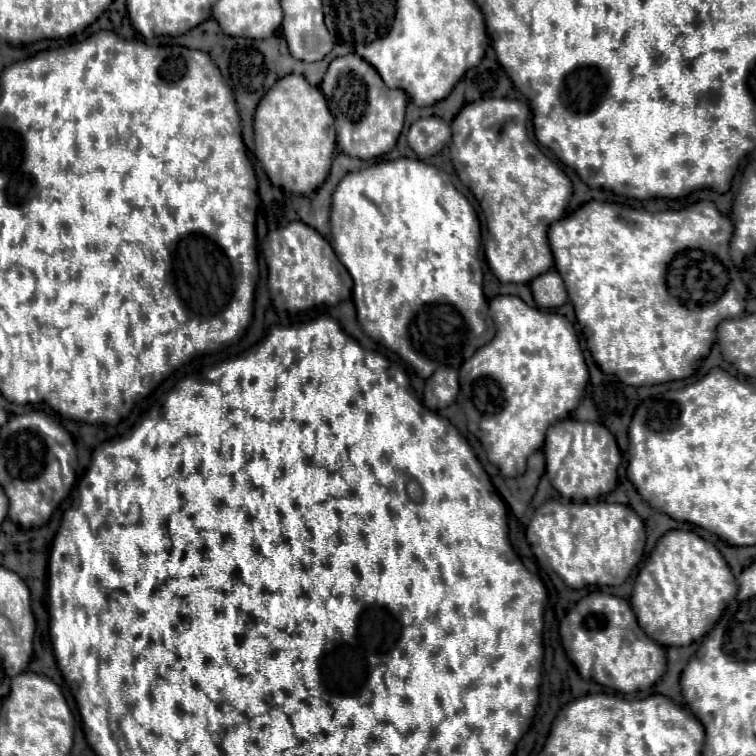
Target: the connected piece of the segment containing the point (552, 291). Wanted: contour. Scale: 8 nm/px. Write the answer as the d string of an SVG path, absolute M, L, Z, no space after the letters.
M552 268L530 282L532 296L538 308L558 308L566 302L566 288L560 274Z

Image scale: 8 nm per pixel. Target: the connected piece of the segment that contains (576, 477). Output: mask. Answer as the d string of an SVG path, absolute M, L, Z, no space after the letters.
M570 418L552 424L546 432L544 442L546 474L552 486L570 500L592 500L600 498L616 488L620 450L608 428L594 422L574 422Z

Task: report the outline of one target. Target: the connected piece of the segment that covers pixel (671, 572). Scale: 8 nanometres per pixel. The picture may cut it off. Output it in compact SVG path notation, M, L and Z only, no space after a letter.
M670 530L658 540L648 562L640 568L634 582L634 592L630 596L630 606L638 616L640 628L652 640L656 640L662 646L688 646L692 642L700 642L702 636L716 624L722 610L734 600L736 590L738 586L734 574L730 572L730 566L726 564L726 560L714 544L706 542L696 532Z

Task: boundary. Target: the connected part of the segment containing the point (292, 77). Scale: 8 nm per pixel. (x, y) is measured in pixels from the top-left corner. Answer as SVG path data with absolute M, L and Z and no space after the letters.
M288 74L280 78L260 100L256 114L254 114L254 142L256 142L256 158L258 164L264 168L268 178L274 186L286 190L292 194L312 194L322 182L326 180L332 164L332 156L335 155L336 132L334 132L334 120L328 112L324 94L320 88L308 84L308 80L302 74Z

